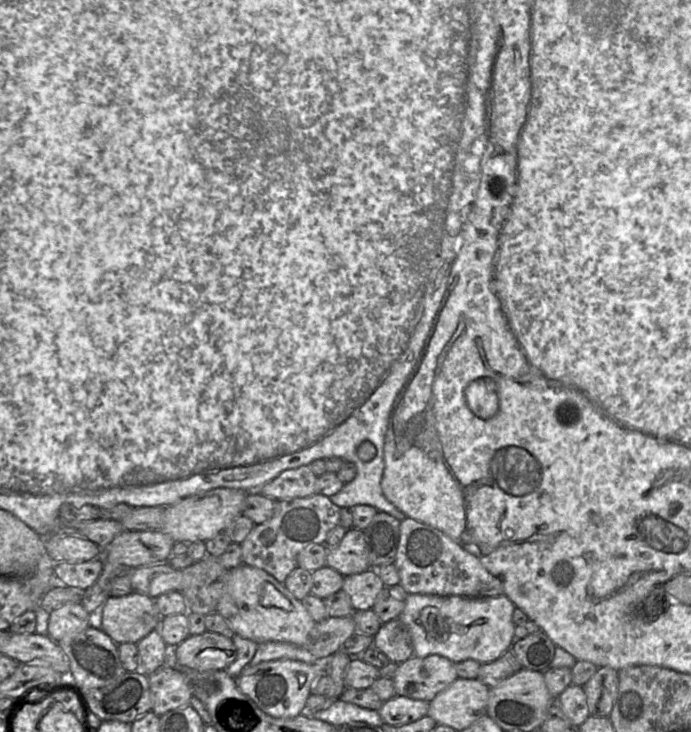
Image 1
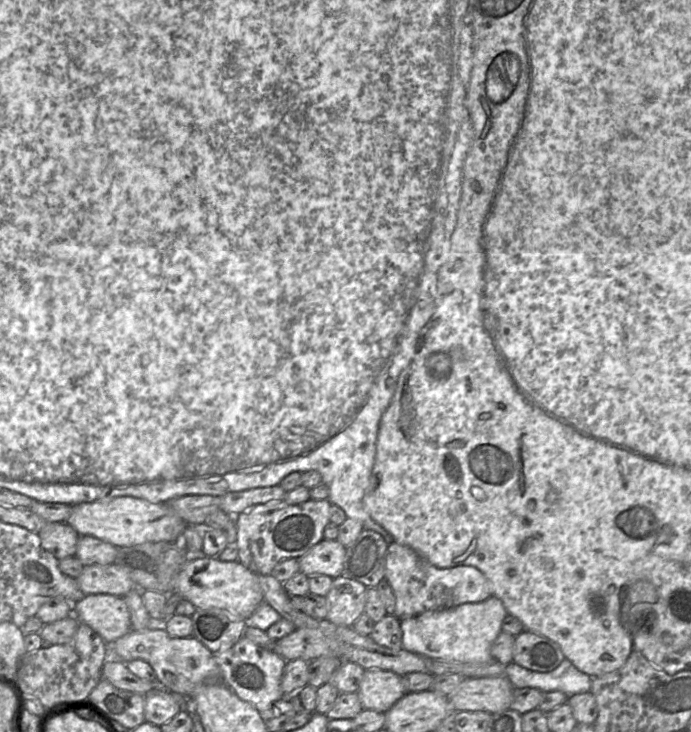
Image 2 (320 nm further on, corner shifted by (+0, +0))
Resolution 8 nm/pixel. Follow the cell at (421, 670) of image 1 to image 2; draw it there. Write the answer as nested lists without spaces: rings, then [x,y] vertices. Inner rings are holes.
[[[379,669],[365,670],[357,694],[363,710],[387,712],[407,693],[402,676]]]

